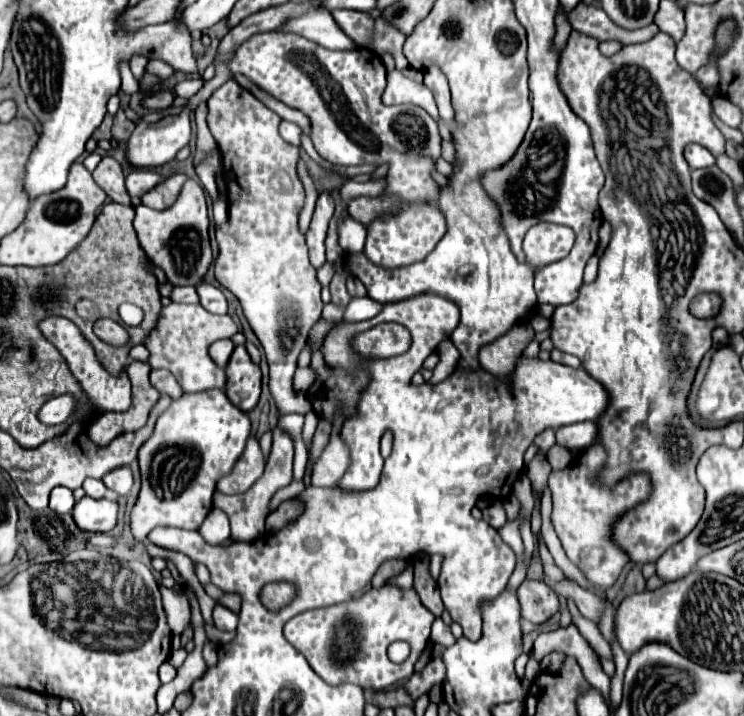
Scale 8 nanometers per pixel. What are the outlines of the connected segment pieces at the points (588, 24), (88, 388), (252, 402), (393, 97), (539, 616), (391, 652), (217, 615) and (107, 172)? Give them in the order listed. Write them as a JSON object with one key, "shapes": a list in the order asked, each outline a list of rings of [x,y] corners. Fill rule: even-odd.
{"shapes":[[[[580,3],[574,9],[574,13],[570,13],[570,25],[572,29],[584,35],[596,37],[598,41],[616,39],[622,45],[648,41],[660,31],[654,23],[634,31],[626,31],[618,25],[612,25],[612,21],[602,9],[594,9],[592,5],[586,5],[586,3]]],[[[48,317],[40,325],[42,333],[58,347],[58,351],[64,355],[66,363],[70,363],[70,369],[74,377],[80,381],[84,387],[86,395],[90,401],[94,401],[102,411],[124,411],[126,405],[130,403],[130,381],[128,375],[122,373],[120,377],[112,377],[100,363],[92,343],[86,339],[86,335],[66,317]]],[[[236,345],[226,367],[226,395],[242,411],[252,411],[260,399],[260,367],[250,359],[244,345]]],[[[398,70],[387,74],[387,86],[382,95],[382,102],[386,105],[412,103],[412,105],[418,105],[418,107],[426,109],[436,121],[440,119],[430,89],[422,83],[416,83],[416,81],[404,77]]],[[[526,579],[518,587],[518,599],[522,605],[522,617],[534,625],[546,623],[558,611],[556,593],[546,583]]],[[[398,641],[398,643],[392,643],[392,645],[388,647],[388,657],[390,657],[390,661],[394,661],[394,663],[406,661],[408,655],[410,655],[410,645],[408,645],[406,641]]],[[[218,603],[214,607],[214,625],[220,631],[234,631],[236,625],[238,625],[238,615]]],[[[104,157],[98,167],[92,171],[94,181],[106,189],[106,193],[116,199],[116,203],[130,203],[130,195],[124,187],[124,173],[122,173],[122,165],[114,159],[114,157]]]]}

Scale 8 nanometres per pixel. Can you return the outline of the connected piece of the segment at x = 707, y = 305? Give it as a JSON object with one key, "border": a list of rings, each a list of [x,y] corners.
{"border":[[[700,293],[690,301],[690,313],[702,319],[710,319],[718,315],[722,309],[720,293]]]}

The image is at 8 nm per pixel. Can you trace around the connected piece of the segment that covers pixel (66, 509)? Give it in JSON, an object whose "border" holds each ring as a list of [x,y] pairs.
{"border":[[[56,487],[50,493],[50,509],[64,515],[64,513],[72,513],[74,509],[74,495],[70,489],[66,487]]]}

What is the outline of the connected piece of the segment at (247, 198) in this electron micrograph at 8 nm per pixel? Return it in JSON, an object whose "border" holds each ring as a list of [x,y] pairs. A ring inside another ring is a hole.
{"border":[[[226,81],[208,99],[208,127],[224,159],[224,177],[228,183],[230,203],[228,221],[216,229],[218,257],[214,261],[214,275],[220,285],[238,297],[252,331],[264,347],[266,359],[270,363],[268,387],[282,417],[312,409],[306,395],[296,393],[294,373],[298,369],[298,355],[306,345],[308,333],[320,319],[320,283],[316,279],[316,269],[308,261],[306,241],[298,231],[298,213],[302,211],[306,199],[304,185],[296,171],[300,149],[280,137],[280,121],[282,119],[274,111],[262,105],[262,101],[258,101],[250,91],[240,89],[236,81]]]}

